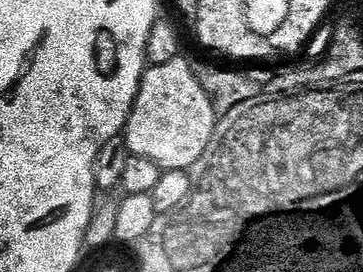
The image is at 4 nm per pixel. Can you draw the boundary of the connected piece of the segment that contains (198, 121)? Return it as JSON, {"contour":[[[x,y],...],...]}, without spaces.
{"contour":[[[181,56],[170,60],[170,64],[145,69],[122,135],[132,154],[154,160],[161,171],[193,169],[202,152],[206,152],[218,121],[211,100],[196,79],[193,63],[186,58]]]}

